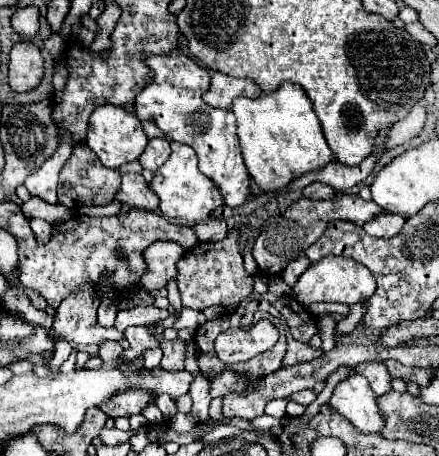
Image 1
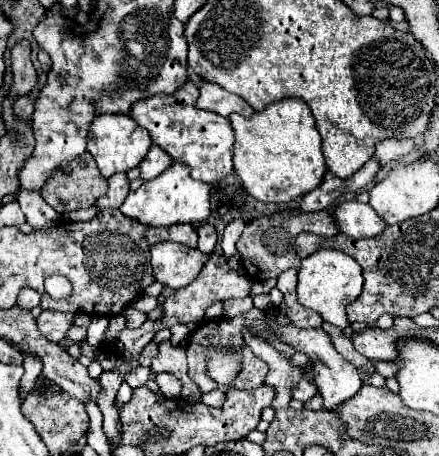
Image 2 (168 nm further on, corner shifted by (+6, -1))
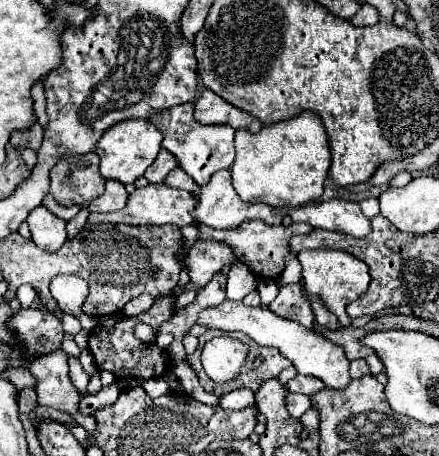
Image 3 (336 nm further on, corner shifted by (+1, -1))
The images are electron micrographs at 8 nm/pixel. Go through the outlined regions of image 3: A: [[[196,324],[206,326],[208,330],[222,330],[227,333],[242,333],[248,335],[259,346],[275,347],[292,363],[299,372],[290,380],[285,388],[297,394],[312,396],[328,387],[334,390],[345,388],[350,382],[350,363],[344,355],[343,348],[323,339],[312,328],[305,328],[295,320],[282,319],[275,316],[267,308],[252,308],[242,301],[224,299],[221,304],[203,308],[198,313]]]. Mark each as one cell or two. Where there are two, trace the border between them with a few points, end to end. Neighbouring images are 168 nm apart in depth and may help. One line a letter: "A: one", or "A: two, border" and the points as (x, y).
A: two, border (299, 373), (314, 375), (325, 386)

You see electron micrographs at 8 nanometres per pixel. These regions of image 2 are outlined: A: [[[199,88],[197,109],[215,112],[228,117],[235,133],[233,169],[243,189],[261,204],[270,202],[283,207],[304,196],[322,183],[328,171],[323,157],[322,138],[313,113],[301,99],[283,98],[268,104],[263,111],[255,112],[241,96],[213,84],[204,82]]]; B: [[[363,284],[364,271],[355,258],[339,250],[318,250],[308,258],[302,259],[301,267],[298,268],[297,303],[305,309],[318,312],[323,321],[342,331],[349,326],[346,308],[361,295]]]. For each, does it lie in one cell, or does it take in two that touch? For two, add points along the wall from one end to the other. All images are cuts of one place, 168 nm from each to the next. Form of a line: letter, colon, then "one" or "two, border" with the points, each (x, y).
A: two, border (254, 111), (248, 117), (235, 112), (232, 112), (228, 117)
B: one

